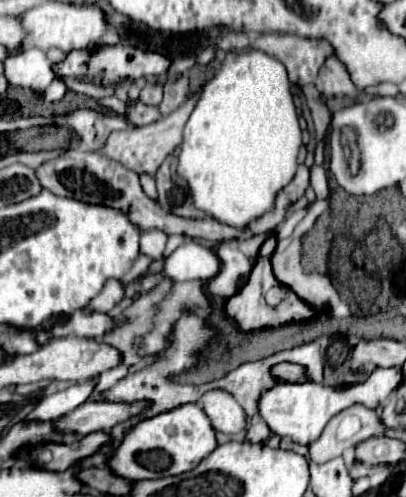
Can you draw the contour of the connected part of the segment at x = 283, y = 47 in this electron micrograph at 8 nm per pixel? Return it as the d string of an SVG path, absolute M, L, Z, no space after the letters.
M280 33L258 35L250 49L264 51L266 55L282 61L282 65L286 65L290 83L298 87L312 83L326 57L332 55L328 41L314 41Z

